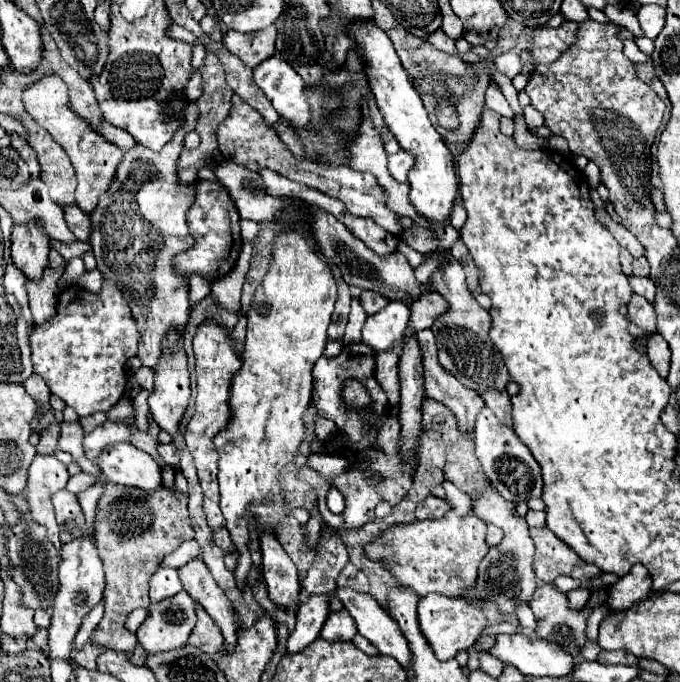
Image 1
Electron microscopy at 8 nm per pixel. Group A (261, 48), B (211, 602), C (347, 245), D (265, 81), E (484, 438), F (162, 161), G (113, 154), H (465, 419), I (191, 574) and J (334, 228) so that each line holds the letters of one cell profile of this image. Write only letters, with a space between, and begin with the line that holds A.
A
B I
C J
D
E
F
G
H

